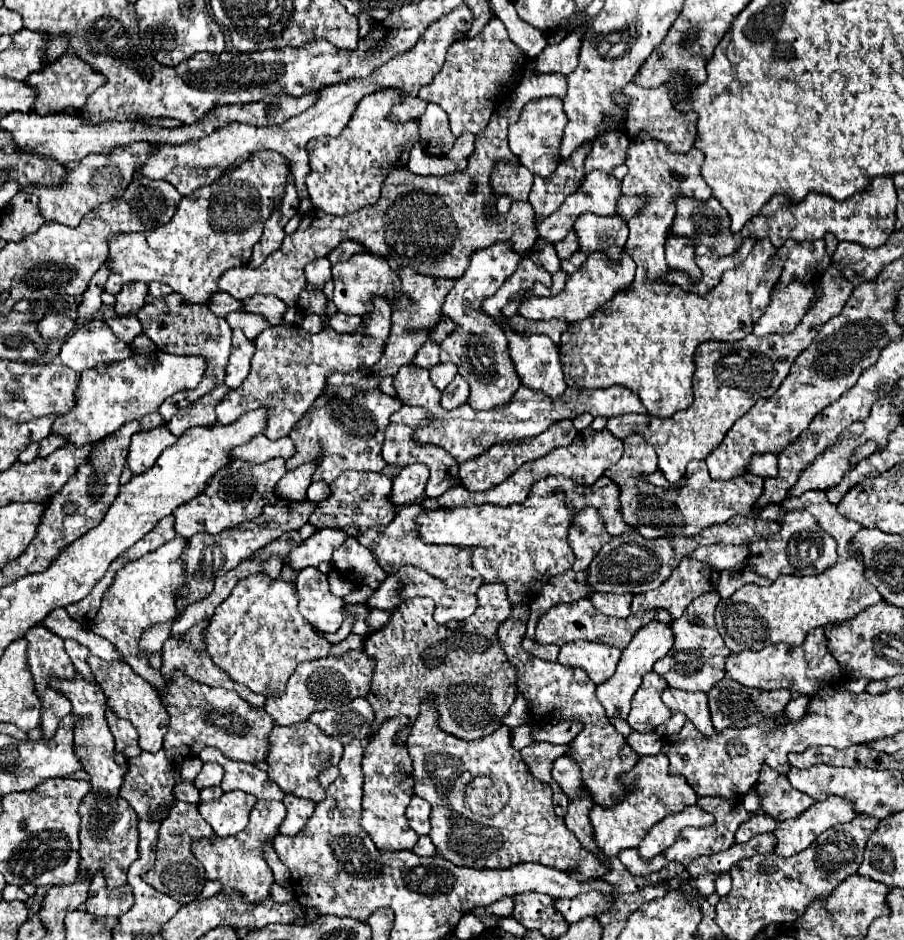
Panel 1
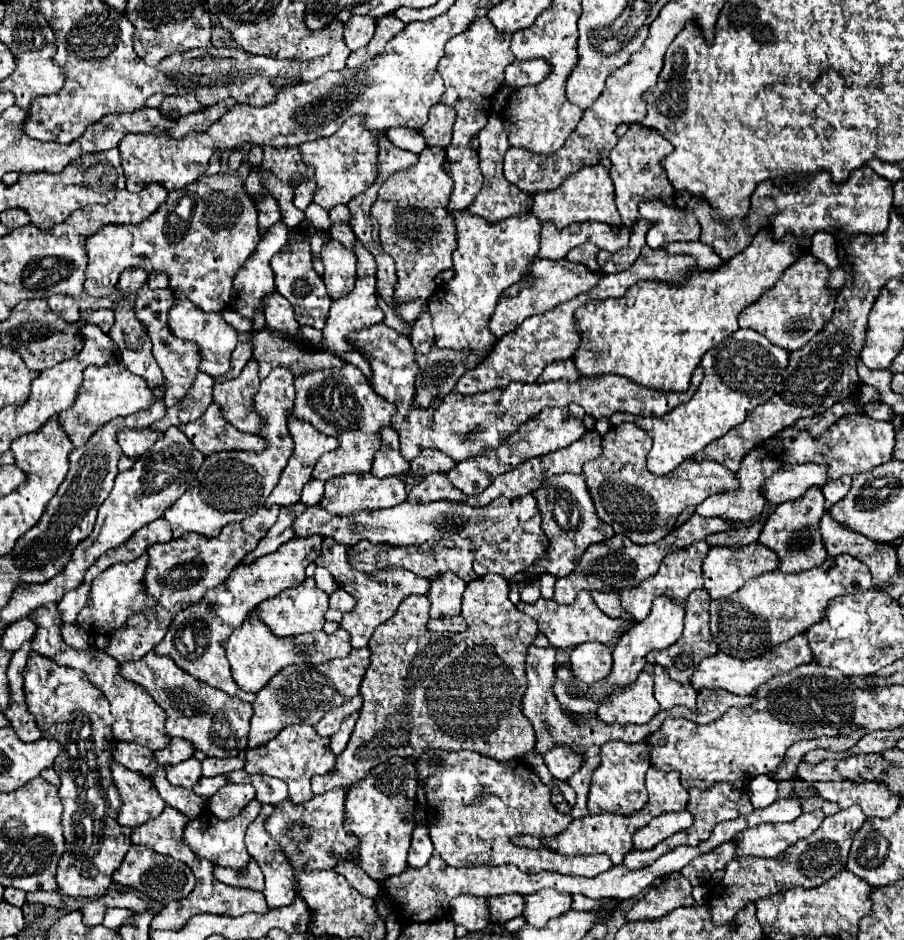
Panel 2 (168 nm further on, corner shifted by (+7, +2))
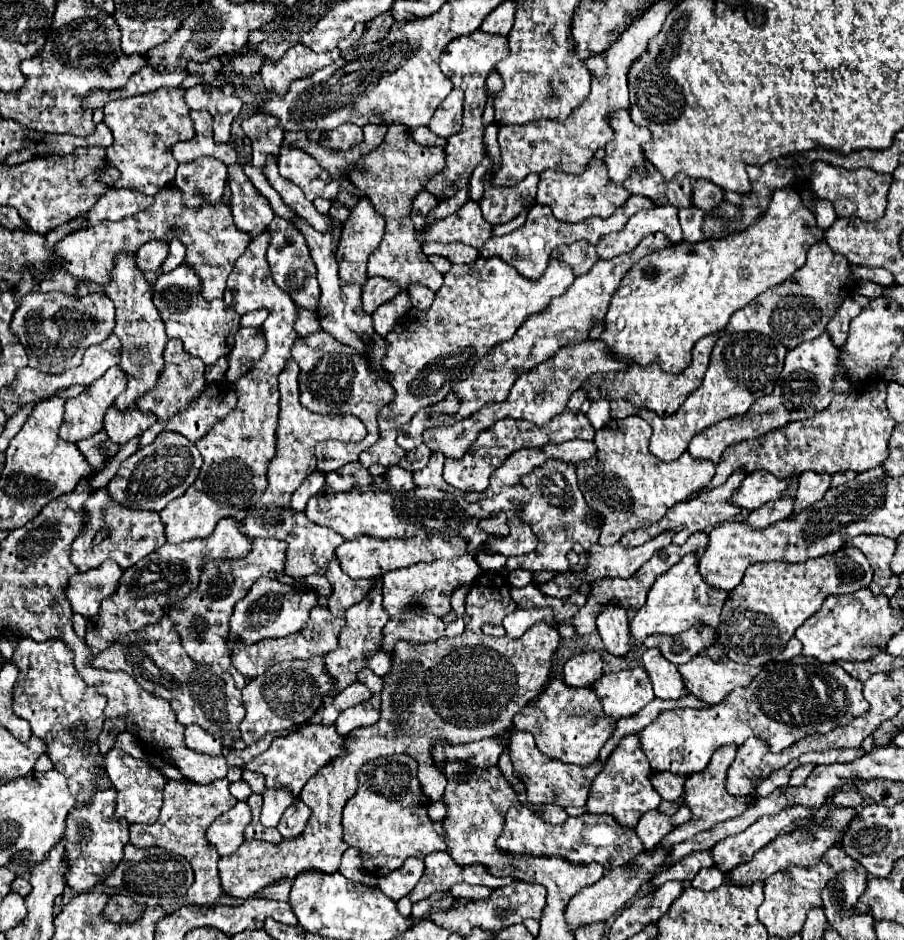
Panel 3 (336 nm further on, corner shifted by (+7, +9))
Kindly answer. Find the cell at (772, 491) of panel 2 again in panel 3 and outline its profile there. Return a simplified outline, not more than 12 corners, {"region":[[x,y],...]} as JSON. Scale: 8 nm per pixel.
{"region":[[766,470],[748,474],[730,498],[742,510],[758,510],[782,496],[790,480]]}

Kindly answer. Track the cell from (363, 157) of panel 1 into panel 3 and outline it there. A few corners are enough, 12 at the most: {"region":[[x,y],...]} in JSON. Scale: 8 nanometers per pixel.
{"region":[[360,126],[324,132],[320,146],[348,150],[362,140]]}

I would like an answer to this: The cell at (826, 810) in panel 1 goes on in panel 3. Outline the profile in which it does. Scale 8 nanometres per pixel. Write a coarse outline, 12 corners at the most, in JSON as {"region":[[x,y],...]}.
{"region":[[792,806],[760,818],[712,848],[714,866],[728,874],[768,846],[798,818],[814,812]]}

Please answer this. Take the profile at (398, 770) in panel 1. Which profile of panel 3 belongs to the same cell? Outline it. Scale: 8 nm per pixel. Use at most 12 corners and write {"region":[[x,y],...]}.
{"region":[[408,754],[370,760],[344,842],[376,878],[446,850]]}

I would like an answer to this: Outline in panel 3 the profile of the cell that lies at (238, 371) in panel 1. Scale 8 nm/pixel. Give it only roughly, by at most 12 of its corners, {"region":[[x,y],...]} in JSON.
{"region":[[190,266],[152,288],[168,338],[206,364],[230,354],[240,314],[200,294]]}

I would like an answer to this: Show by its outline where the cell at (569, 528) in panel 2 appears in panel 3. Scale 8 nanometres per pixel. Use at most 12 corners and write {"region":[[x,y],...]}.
{"region":[[548,460],[520,480],[520,516],[538,546],[508,570],[568,572],[572,544],[584,552],[600,528],[576,482],[576,466]]}

